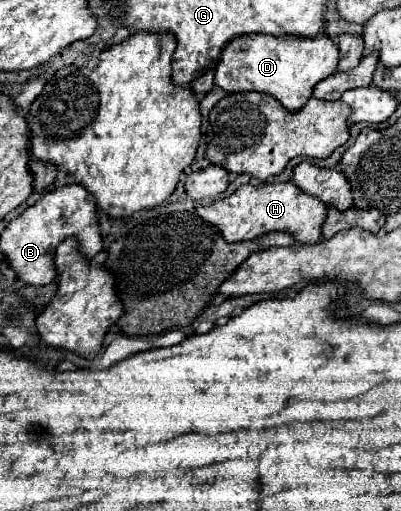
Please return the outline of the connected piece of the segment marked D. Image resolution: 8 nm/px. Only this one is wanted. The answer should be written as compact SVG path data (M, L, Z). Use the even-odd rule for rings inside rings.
M243 35L223 49L215 67L215 85L227 93L265 93L275 97L287 111L299 111L311 99L313 87L335 73L337 61L339 49L327 35L313 39Z

